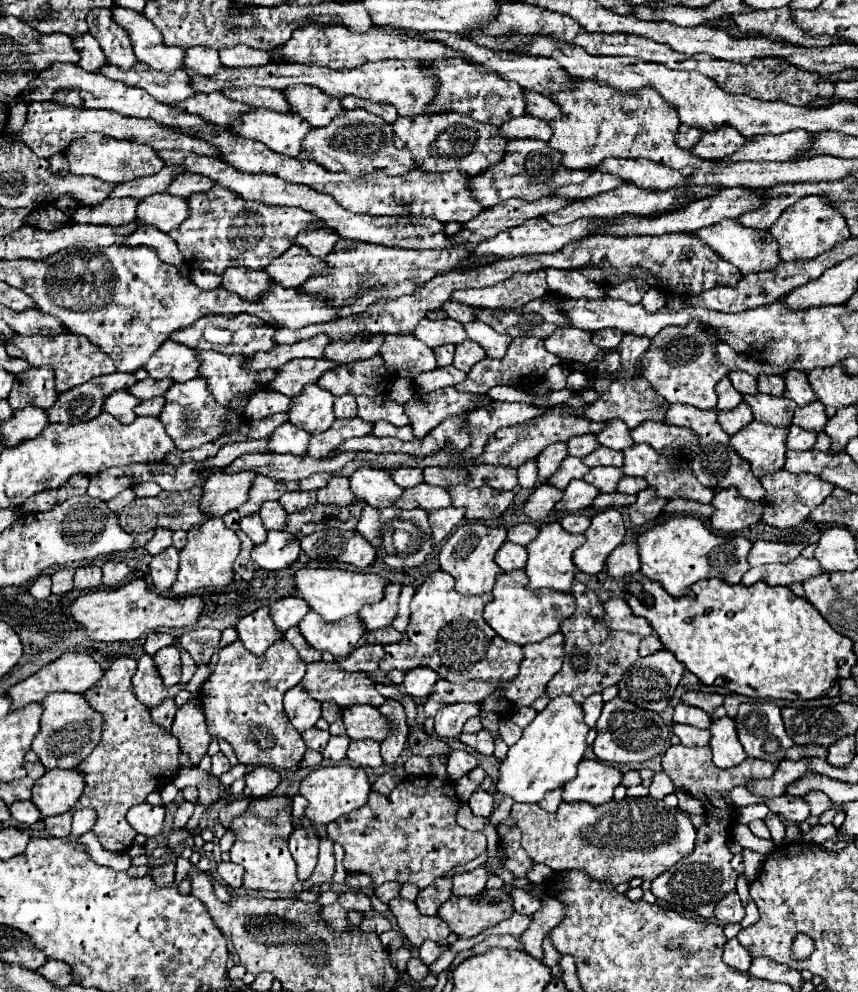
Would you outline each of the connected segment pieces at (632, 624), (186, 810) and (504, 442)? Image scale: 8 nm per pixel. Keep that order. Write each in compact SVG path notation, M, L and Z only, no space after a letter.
M614 597L604 601L604 621L610 629L618 629L618 631L628 631L628 633L638 633L640 637L648 637L652 635L652 625L644 619L644 617L636 617L632 615L628 603L624 597Z
M184 801L184 803L180 803L178 805L178 809L176 809L176 815L174 815L174 829L182 829L184 825L186 825L186 821L192 817L192 813L194 813L194 803L190 803L190 801Z
M548 411L536 419L530 419L528 423L520 423L514 427L504 427L500 431L496 431L496 435L492 435L492 439L488 441L488 447L484 449L484 453L476 459L476 463L498 463L498 465L510 465L510 467L520 467L524 461L538 457L538 453L542 449L546 449L550 443L556 441L568 441L574 435L584 435L584 433L598 433L600 429L604 429L606 423L594 423L586 417L564 417L558 411Z

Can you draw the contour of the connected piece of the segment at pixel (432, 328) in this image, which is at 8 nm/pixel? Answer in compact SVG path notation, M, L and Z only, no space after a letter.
M422 319L418 327L414 329L414 335L422 339L430 349L444 345L444 343L462 343L468 339L468 333L464 331L464 325L454 321L454 319L440 319L440 321L430 321Z

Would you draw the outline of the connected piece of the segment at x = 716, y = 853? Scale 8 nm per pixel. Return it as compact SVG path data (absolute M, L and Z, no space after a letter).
M676 745L664 753L662 771L672 779L674 785L682 787L684 791L688 791L690 795L694 795L696 799L702 801L708 819L702 827L698 827L696 849L692 851L692 855L688 855L686 859L676 863L676 867L670 867L668 871L664 871L664 875L658 875L652 881L650 891L658 899L668 901L684 911L690 911L702 919L712 919L714 907L722 899L722 895L736 891L736 871L730 865L732 853L726 847L726 841L730 839L730 825L736 819L736 807L732 805L730 789L736 785L746 785L750 779L772 777L772 773L776 771L776 765L770 765L762 759L748 757L732 769L718 769L712 763L710 747L692 747L690 749L684 745Z

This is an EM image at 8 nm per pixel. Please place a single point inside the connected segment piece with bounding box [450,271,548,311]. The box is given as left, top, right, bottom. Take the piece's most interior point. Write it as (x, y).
(515, 292)

